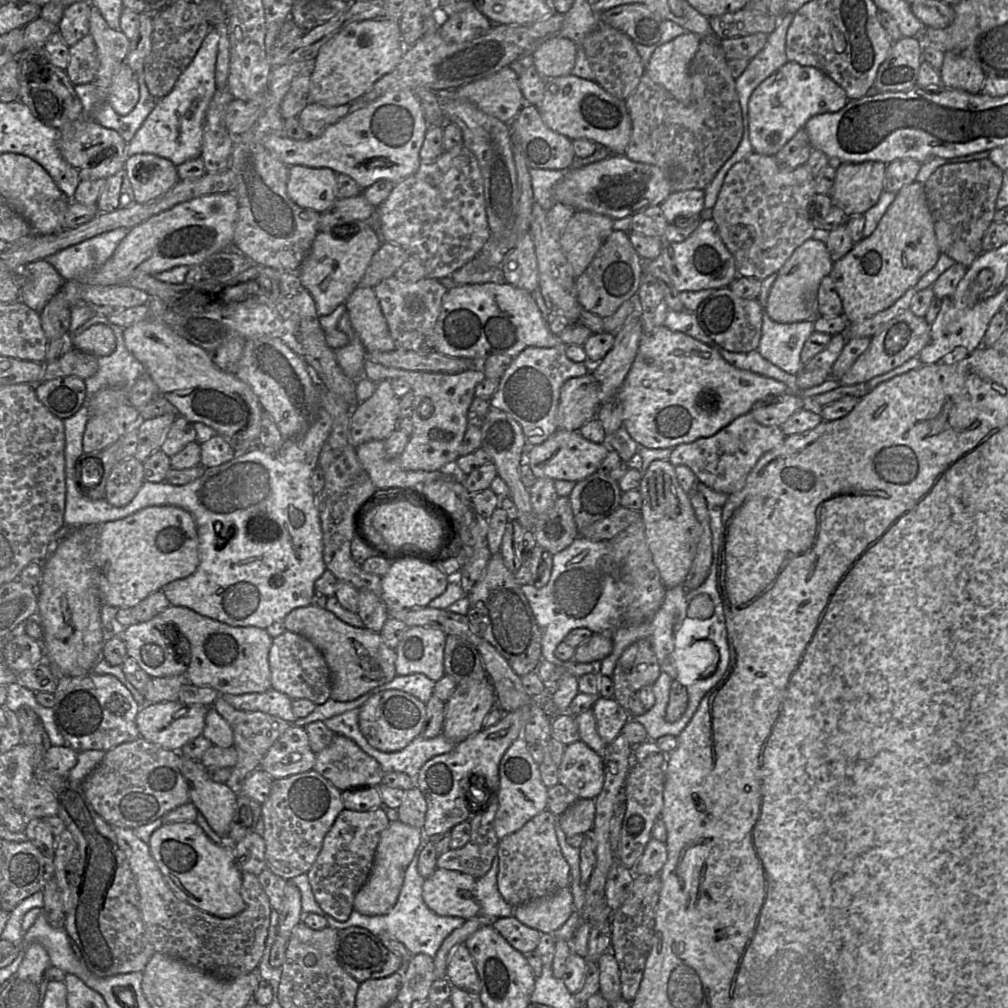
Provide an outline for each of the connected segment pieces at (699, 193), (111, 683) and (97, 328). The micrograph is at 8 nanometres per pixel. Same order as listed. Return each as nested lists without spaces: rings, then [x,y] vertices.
[[[690,189],[672,192],[659,206],[668,224],[671,224],[677,218],[689,218],[683,216],[700,216],[705,208],[704,201],[704,190]]]
[[[89,672],[82,676],[62,676],[54,692],[54,717],[66,745],[77,752],[108,750],[140,737],[136,717],[140,705],[115,676]]]
[[[99,323],[74,335],[73,346],[96,357],[109,356],[116,348],[116,337],[112,328]]]

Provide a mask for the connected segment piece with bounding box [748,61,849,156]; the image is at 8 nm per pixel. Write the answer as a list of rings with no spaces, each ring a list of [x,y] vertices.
[[[788,61],[761,82],[749,99],[749,136],[754,152],[775,156],[811,117],[838,112],[848,101],[845,90],[825,73]]]

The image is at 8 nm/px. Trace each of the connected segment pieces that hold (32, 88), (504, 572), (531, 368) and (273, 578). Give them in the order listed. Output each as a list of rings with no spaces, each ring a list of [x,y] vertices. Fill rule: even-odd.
[[[45,47],[25,48],[18,55],[19,63],[19,100],[45,124],[60,129],[66,124],[82,117],[83,106],[74,84],[70,81],[66,70],[63,70],[50,59]]]
[[[500,553],[491,555],[482,577],[467,593],[467,617],[475,634],[489,642],[520,677],[536,671],[542,659],[540,629],[529,602]]]
[[[566,344],[552,348],[528,347],[517,355],[500,379],[498,390],[490,399],[493,409],[503,411],[522,427],[525,440],[536,446],[542,444],[557,430],[556,415],[563,384],[570,378],[591,372],[589,362],[576,363],[565,353]]]
[[[324,388],[321,389],[320,406],[317,410],[316,416],[305,433],[297,438],[285,439],[285,443],[277,452],[269,452],[261,447],[255,447],[248,451],[238,453],[228,462],[225,462],[219,466],[206,468],[204,474],[200,478],[186,485],[174,486],[166,481],[161,483],[153,483],[144,480],[134,499],[124,507],[114,507],[105,499],[99,499],[106,502],[110,507],[119,509],[118,511],[122,512],[124,517],[150,506],[175,506],[188,511],[193,516],[198,534],[199,564],[194,573],[190,576],[184,579],[175,580],[161,589],[170,605],[188,608],[201,616],[216,620],[232,627],[257,627],[267,629],[273,623],[283,621],[285,616],[292,610],[311,604],[311,600],[315,592],[315,581],[326,570],[326,565],[323,559],[323,540],[319,511],[317,508],[317,496],[313,493],[310,486],[313,471],[318,467],[318,460],[322,447],[329,438],[333,427],[332,416],[322,404],[322,395],[324,395]],[[220,526],[232,529],[233,532],[226,542],[218,545],[216,530],[217,528],[220,528]]]

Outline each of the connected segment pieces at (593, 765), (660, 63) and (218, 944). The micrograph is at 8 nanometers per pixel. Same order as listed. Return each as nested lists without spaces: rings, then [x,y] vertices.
[[[582,740],[571,743],[565,747],[558,779],[578,798],[595,799],[604,785],[603,759]]]
[[[692,32],[679,35],[658,46],[645,66],[645,73],[684,105],[692,100],[689,65],[700,42],[701,38]]]
[[[112,826],[117,843],[125,853],[134,874],[139,891],[139,909],[148,939],[154,951],[180,959],[187,964],[203,969],[219,978],[233,979],[256,971],[265,949],[272,908],[269,899],[256,875],[242,872],[241,895],[245,909],[231,917],[220,918],[204,912],[180,900],[166,883],[162,872],[153,858],[149,845],[135,835],[129,827]]]

